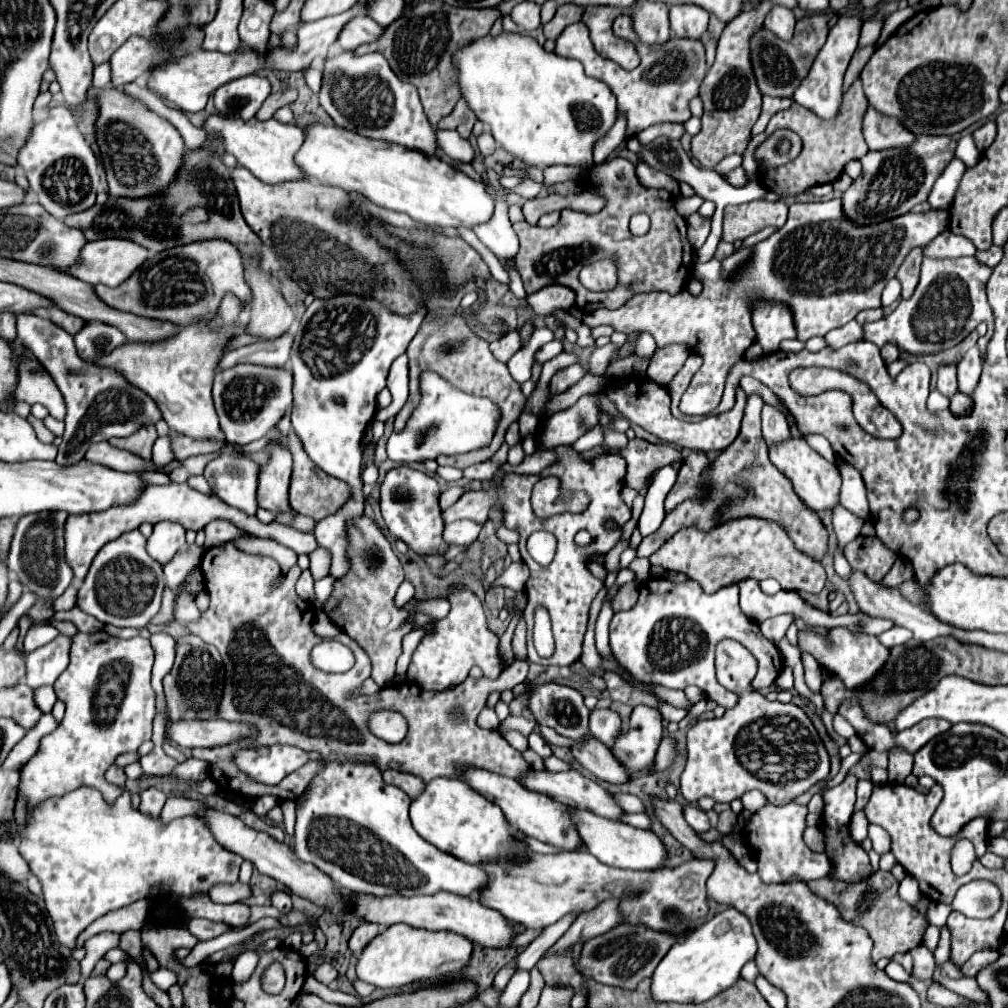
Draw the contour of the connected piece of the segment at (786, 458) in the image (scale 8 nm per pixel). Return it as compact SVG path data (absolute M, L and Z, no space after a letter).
M789 437L777 445L769 447L769 461L791 481L793 491L805 505L813 511L819 509L831 509L839 503L839 489L841 489L841 475L837 465L823 459L817 451L813 451L805 439L801 437Z

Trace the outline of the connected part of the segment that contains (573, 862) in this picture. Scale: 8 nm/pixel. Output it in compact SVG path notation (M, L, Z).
M527 853L525 859L497 859L481 863L489 881L479 891L481 905L499 911L507 921L513 921L525 929L545 929L557 923L565 913L585 913L597 907L607 897L621 897L623 919L631 923L643 923L657 931L685 933L689 925L701 925L707 917L705 881L713 873L715 863L711 859L691 859L673 869L641 871L609 869L601 865L589 853L561 853L539 855Z

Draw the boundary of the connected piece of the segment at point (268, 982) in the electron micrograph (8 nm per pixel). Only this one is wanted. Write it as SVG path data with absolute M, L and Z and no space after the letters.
M273 961L261 975L261 987L265 993L279 993L284 988L286 981L285 971L281 963Z

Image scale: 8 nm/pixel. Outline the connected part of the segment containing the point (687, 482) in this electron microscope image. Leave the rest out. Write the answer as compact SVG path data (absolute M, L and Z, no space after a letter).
M691 451L691 455L683 461L677 481L665 499L665 513L672 511L686 498L699 497L703 490L707 489L706 480L703 477L703 471L707 467L711 467L711 461L707 459L707 455Z

